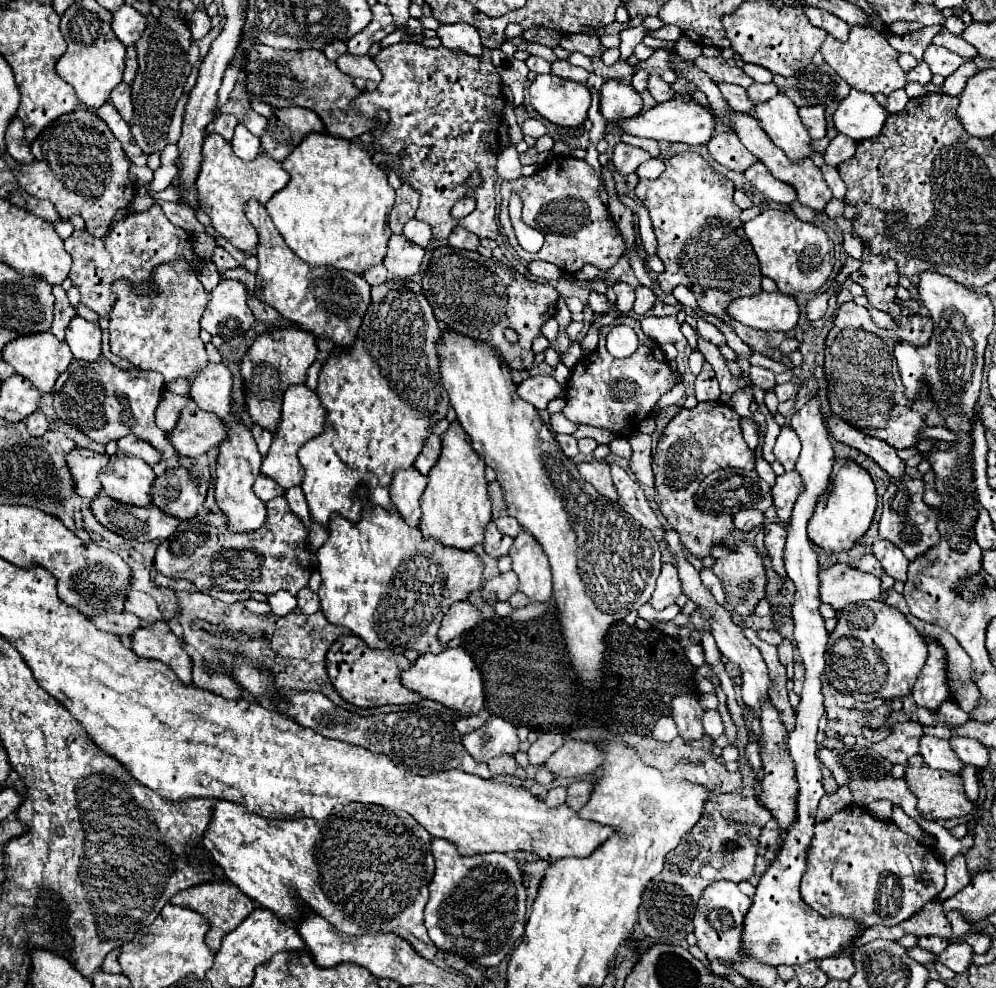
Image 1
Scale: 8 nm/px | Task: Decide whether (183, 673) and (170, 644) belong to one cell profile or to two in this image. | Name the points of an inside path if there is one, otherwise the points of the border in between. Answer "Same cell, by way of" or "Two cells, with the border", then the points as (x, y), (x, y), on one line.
Same cell, by way of (183, 656)

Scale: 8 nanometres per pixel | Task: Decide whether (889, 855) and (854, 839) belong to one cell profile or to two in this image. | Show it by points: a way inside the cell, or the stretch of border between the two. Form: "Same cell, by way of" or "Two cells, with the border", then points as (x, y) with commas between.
Same cell, by way of (885, 856)

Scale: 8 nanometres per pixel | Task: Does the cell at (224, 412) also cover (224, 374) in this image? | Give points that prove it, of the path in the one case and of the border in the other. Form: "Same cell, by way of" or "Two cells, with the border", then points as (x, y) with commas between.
Same cell, by way of (222, 393)

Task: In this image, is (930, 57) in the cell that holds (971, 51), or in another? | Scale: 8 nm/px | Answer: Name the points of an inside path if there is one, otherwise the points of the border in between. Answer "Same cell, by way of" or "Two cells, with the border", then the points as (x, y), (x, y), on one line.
Two cells, with the border (933, 43), (935, 46), (943, 47), (944, 49), (954, 52), (955, 54), (960, 54), (961, 56), (972, 58), (973, 60)

